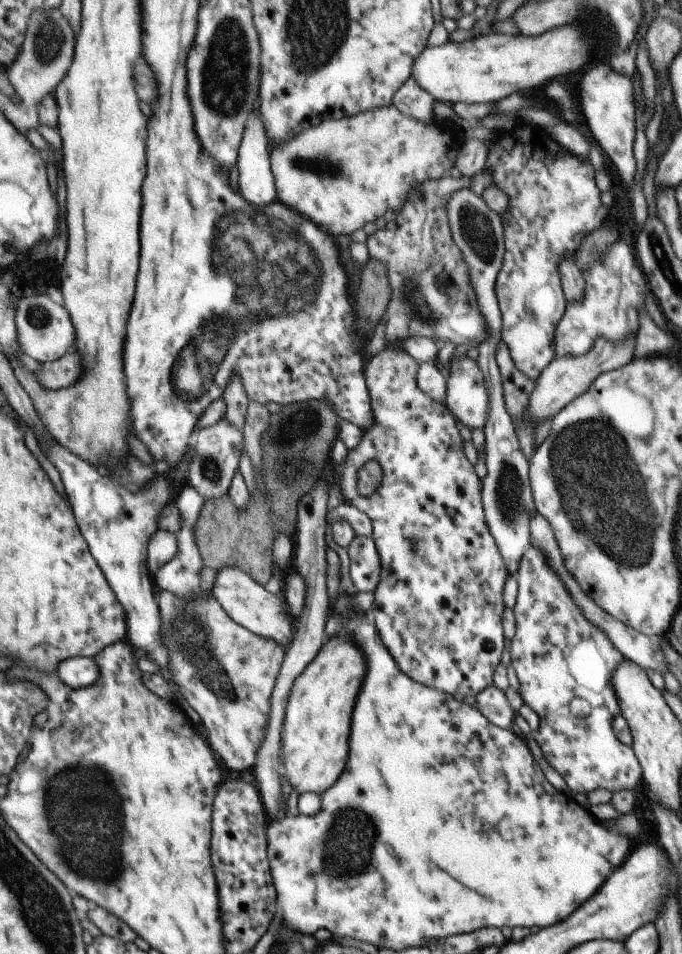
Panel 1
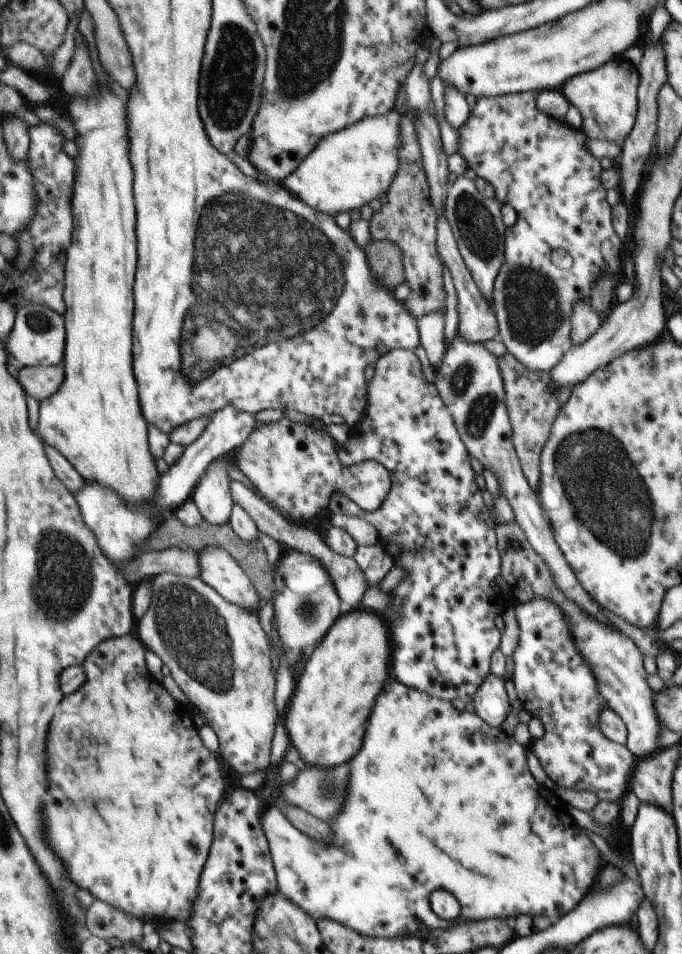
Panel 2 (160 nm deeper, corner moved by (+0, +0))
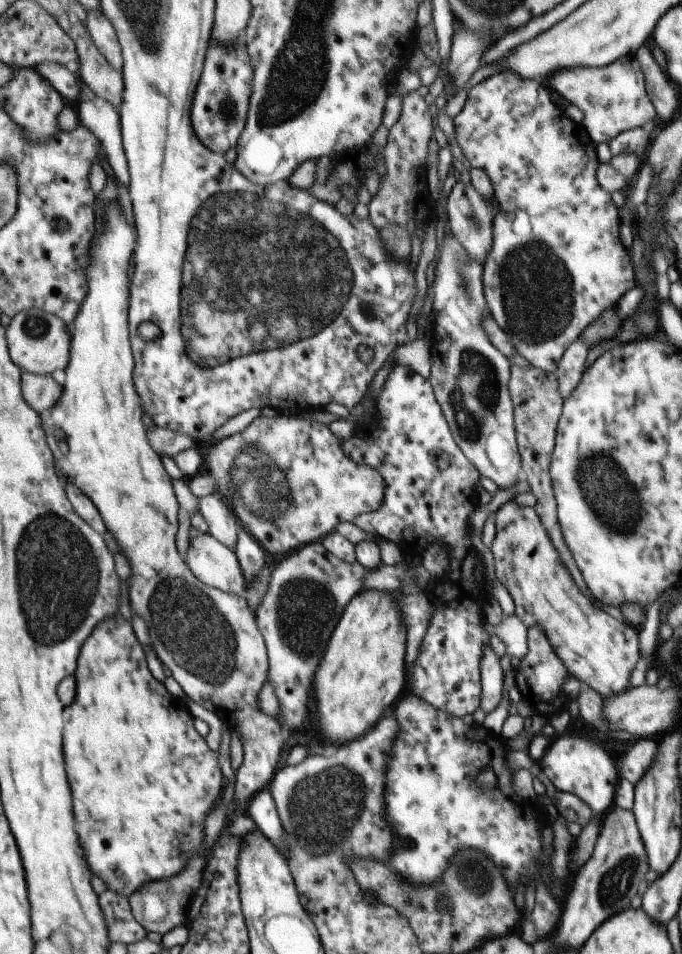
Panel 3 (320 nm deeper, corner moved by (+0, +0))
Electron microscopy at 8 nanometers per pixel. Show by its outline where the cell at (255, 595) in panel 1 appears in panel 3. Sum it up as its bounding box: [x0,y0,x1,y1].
[184,532,244,595]

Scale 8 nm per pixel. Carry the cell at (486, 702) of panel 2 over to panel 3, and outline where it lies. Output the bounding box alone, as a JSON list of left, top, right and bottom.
[478,644,502,714]

